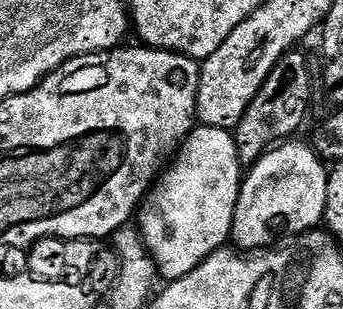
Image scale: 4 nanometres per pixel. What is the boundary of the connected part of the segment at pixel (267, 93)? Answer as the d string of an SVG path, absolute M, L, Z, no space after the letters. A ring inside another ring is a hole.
M289 51L274 63L274 71L266 75L266 83L254 95L246 115L236 124L234 136L241 166L251 167L269 149L297 136L312 105L312 69L308 57L300 51Z

